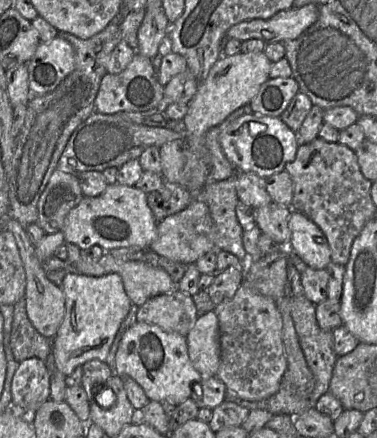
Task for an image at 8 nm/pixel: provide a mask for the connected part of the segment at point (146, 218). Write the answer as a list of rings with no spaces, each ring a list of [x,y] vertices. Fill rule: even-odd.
[[[119,183],[108,184],[105,191],[95,197],[86,197],[67,214],[62,229],[65,243],[73,243],[81,250],[99,245],[105,251],[120,247],[149,249],[157,236],[157,221],[147,203],[147,193],[136,186],[125,186]]]

